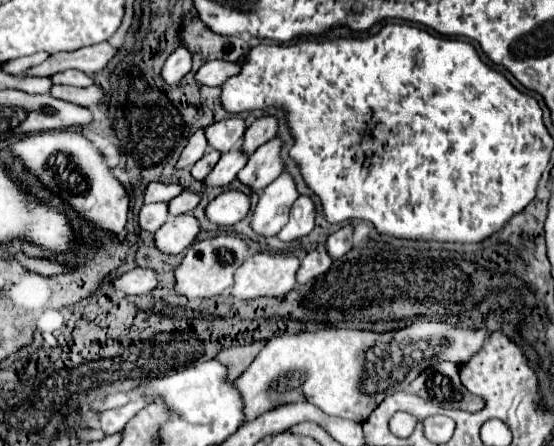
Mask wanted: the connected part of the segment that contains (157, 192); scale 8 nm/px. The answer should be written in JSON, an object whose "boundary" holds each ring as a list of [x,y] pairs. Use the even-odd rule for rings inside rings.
{"boundary":[[[150,182],[144,192],[144,204],[148,202],[168,202],[170,198],[178,196],[184,188],[180,184],[162,184],[162,182]]]}

